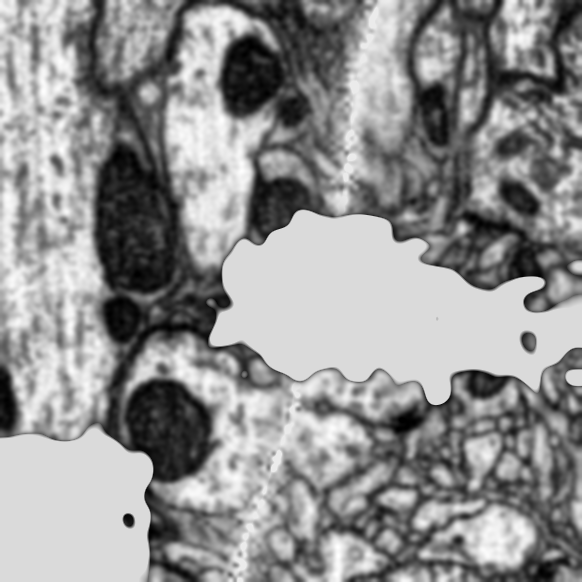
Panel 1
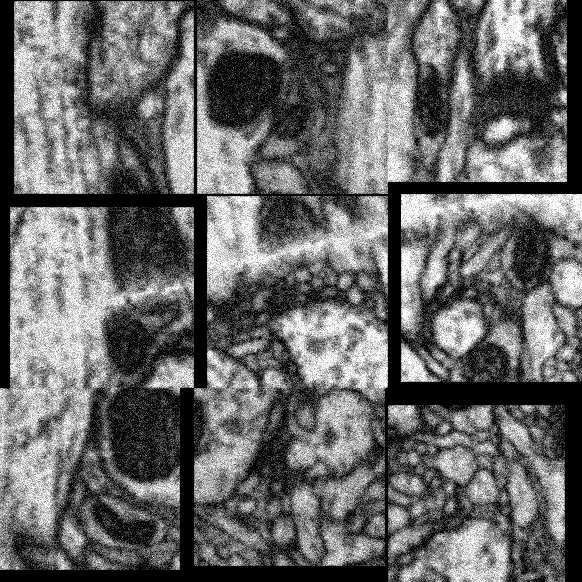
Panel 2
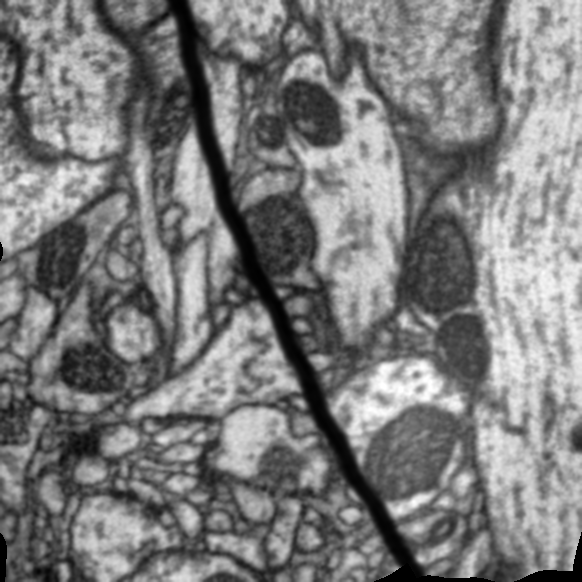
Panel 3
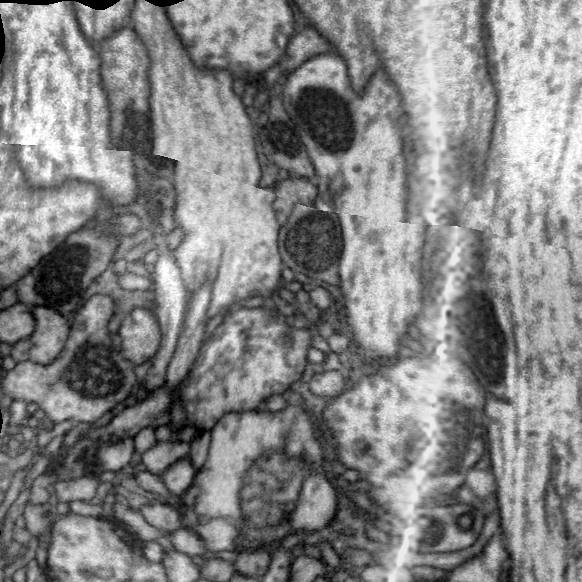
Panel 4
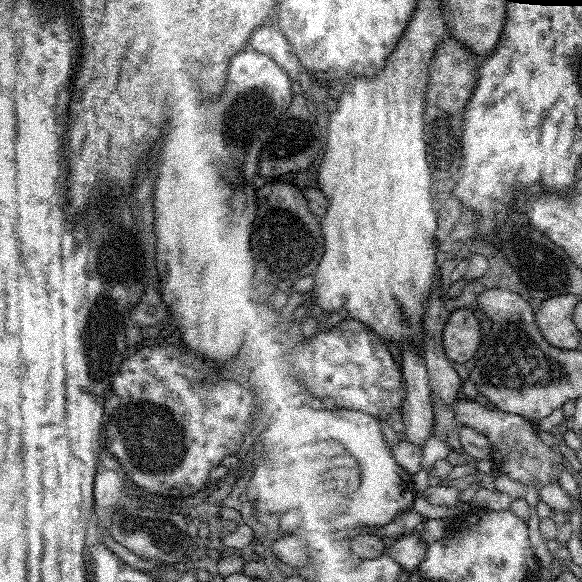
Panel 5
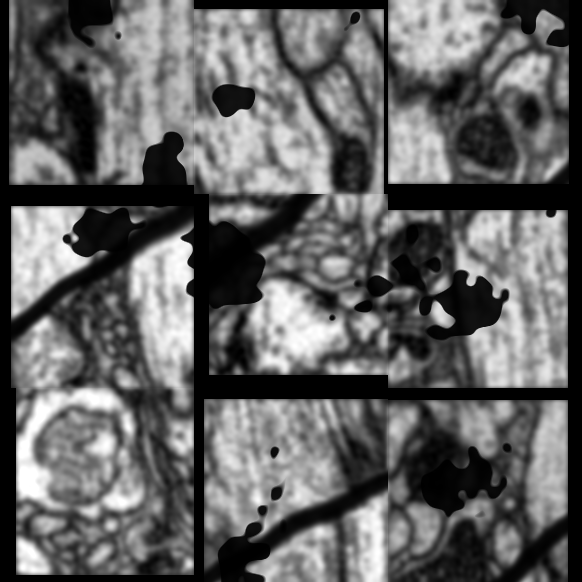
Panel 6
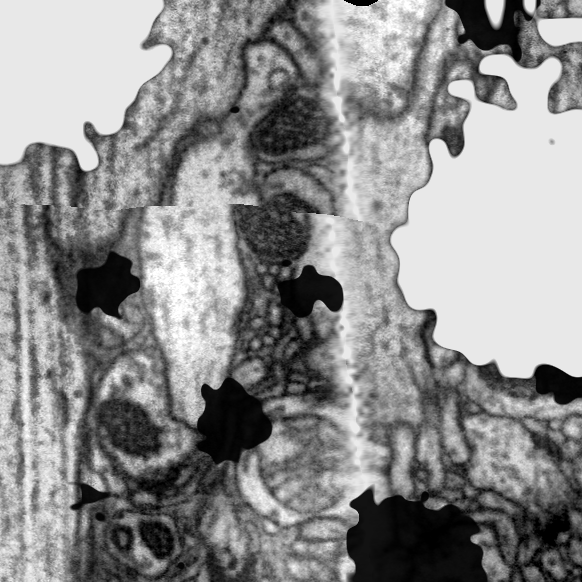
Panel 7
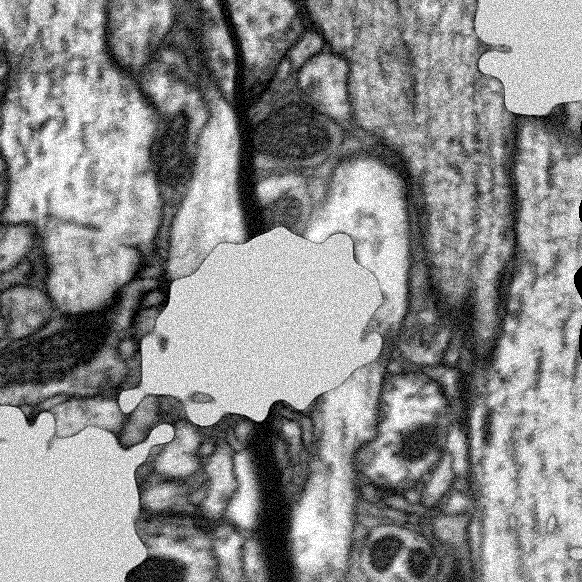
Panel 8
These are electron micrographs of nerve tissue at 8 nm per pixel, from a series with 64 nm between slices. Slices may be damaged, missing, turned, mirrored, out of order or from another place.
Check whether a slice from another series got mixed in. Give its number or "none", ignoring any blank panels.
none

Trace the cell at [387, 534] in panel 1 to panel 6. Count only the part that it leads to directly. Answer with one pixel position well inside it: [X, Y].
[40, 525]

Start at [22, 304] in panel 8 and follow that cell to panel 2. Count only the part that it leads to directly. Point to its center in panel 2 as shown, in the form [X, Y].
[540, 336]

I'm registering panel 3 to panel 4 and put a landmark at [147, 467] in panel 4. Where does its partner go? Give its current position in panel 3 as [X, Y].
[156, 447]

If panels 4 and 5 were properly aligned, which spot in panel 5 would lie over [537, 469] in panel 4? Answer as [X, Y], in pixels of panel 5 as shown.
[52, 459]

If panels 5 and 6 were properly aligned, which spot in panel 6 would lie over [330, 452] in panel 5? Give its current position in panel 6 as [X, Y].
[73, 425]

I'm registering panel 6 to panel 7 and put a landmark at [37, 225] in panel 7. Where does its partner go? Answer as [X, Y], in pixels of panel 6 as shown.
[131, 4]

